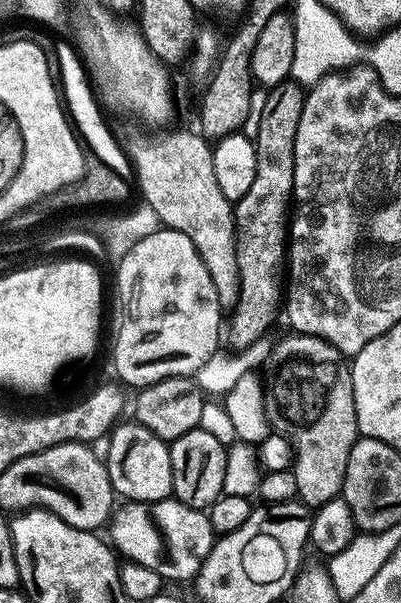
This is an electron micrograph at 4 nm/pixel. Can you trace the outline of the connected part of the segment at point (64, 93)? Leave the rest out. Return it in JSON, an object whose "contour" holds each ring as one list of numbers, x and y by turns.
{"contour":[[57,43,55,59,58,64,54,71,54,79,66,109,68,122,72,125,74,138,83,152,94,154,94,158,98,158,98,162,102,162,105,166,110,166,110,170,114,170,114,174,118,174,118,178,131,181,134,176,133,161,130,159,129,153,124,153,120,149,119,142,112,137,112,132,108,129,107,122,104,121,105,113,94,95,84,61,80,59,77,49,71,43,68,44]]}

